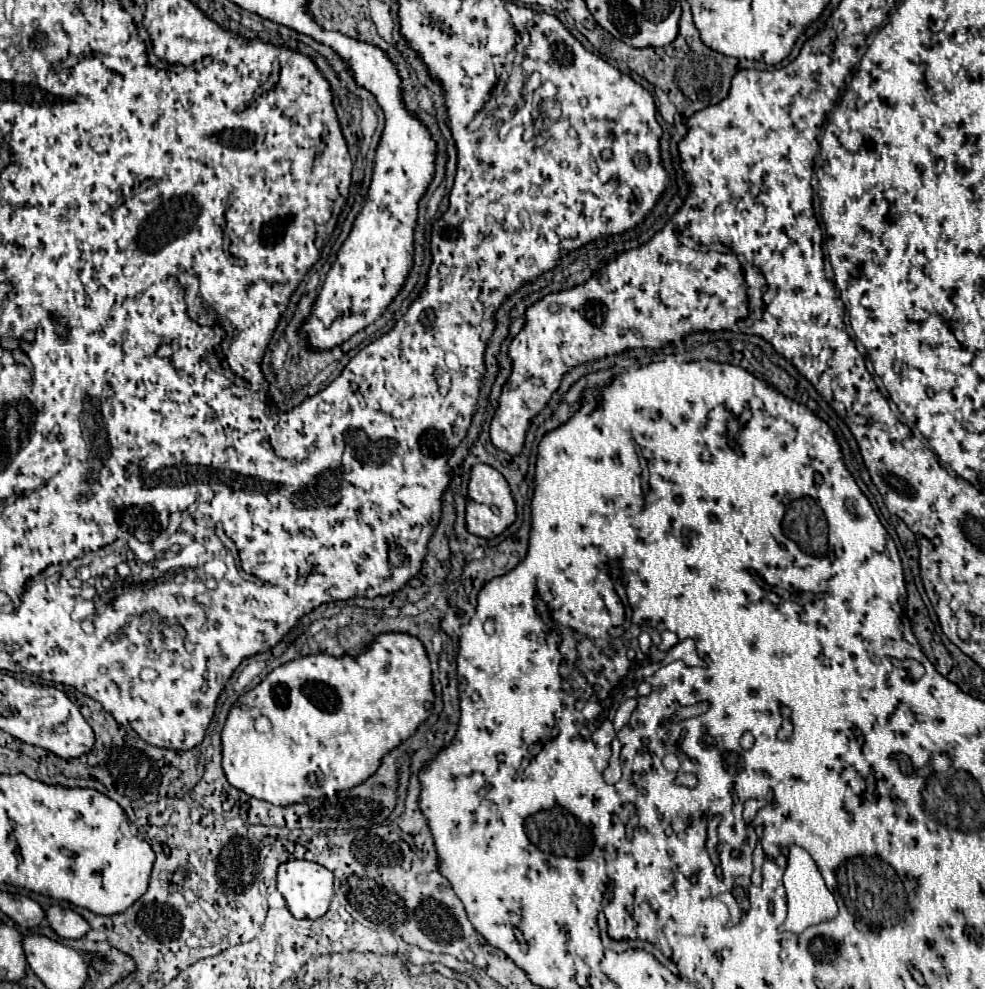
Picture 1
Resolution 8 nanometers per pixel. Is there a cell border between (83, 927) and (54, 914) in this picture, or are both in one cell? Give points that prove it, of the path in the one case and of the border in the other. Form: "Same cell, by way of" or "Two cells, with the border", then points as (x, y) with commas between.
Same cell, by way of (63, 929)

